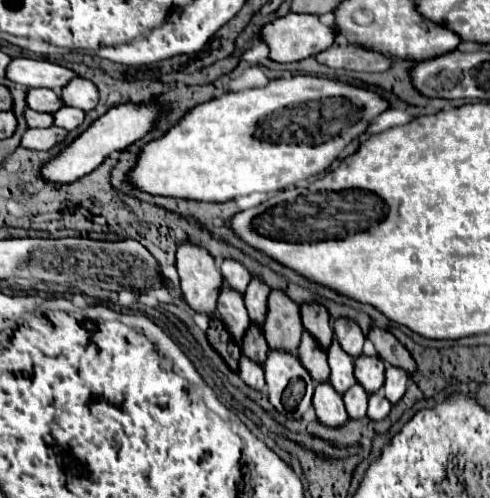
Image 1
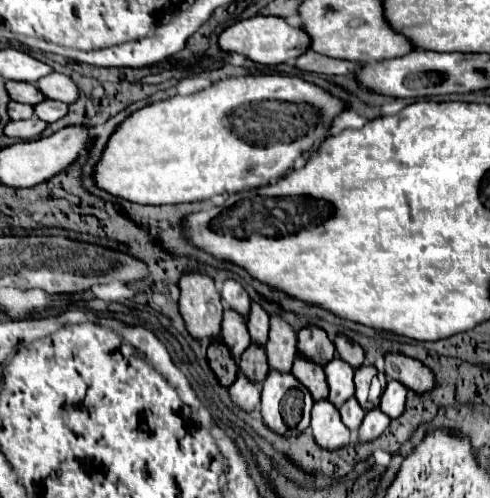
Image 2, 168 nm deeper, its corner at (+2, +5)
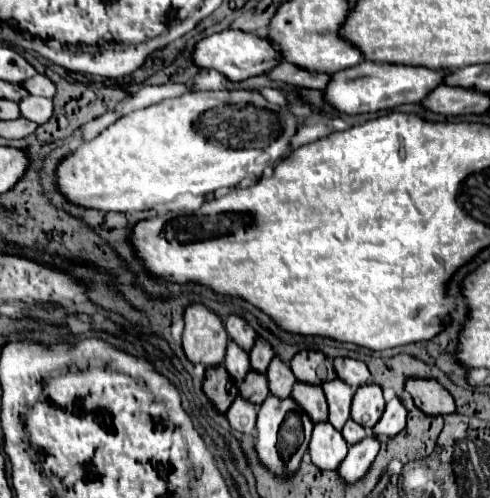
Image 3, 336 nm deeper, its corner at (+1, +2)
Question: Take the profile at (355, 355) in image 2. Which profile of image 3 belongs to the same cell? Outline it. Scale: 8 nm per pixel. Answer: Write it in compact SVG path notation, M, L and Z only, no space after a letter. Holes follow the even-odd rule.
M336 358L334 368L336 368L336 376L342 380L348 380L348 384L352 388L358 388L370 376L366 364L360 360L354 360L354 358Z

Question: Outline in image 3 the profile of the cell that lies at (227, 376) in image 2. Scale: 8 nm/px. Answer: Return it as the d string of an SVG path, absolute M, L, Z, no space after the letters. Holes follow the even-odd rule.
M220 364L220 366L206 368L204 392L214 402L216 410L224 414L230 408L230 404L234 402L234 398L236 398L238 386L236 386L234 378L226 372L226 368Z

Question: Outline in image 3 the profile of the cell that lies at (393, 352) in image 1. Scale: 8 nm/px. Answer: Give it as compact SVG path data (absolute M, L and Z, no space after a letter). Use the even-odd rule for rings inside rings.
M408 378L406 392L410 392L410 396L414 398L414 404L430 416L436 416L436 414L444 416L444 414L450 414L456 410L454 398L438 380Z

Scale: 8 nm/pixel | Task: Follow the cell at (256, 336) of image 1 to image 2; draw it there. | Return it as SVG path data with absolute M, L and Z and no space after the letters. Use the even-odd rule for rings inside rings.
M251 345L239 363L239 371L249 377L249 381L255 381L257 385L265 381L267 373L269 373L269 365L267 365L267 355L263 349L259 349L257 345Z

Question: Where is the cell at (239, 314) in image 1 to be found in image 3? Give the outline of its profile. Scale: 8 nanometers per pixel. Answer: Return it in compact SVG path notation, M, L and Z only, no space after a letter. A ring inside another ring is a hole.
M234 340L228 342L228 350L224 356L224 366L226 370L234 376L234 380L240 384L246 376L246 372L250 370L250 360L248 360L248 352L244 348L240 348Z

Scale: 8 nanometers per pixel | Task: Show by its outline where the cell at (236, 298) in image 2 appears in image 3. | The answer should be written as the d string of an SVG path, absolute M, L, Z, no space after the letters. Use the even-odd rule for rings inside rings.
M230 314L228 320L226 320L226 332L244 350L250 350L250 344L254 344L256 332L254 332L254 328L242 316Z

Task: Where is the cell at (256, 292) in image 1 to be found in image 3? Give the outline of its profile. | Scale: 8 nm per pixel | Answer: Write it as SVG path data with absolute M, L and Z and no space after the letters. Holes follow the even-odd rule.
M256 336L256 342L254 342L252 350L250 350L250 366L252 366L252 370L264 374L270 360L272 360L272 356L274 356L274 348L268 344L268 340L264 340L262 336Z

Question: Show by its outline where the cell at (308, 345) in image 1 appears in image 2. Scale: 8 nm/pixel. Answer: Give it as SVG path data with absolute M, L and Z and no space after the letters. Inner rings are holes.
M295 357L291 373L309 389L313 401L327 399L327 381L325 381L325 373L321 365L309 363L303 357Z

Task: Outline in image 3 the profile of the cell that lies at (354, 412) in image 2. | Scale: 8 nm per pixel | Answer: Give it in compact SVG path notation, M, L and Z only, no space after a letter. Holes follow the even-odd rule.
M352 418L344 424L344 428L342 428L342 436L344 436L344 440L348 442L348 444L356 444L356 442L360 442L364 436L366 436L366 428L364 426L360 426L358 422L354 422Z

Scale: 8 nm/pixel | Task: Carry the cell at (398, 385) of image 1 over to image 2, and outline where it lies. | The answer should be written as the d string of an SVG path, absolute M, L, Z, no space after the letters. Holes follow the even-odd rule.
M389 381L383 395L381 395L381 403L379 403L379 409L391 417L391 419L397 419L403 411L405 411L405 395L407 395L407 389L405 385L401 385L399 381Z

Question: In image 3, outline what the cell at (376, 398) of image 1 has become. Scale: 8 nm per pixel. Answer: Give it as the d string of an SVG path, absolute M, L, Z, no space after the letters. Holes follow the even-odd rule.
M368 432L368 436L366 436L362 442L350 446L348 456L344 458L344 462L342 462L340 468L338 468L340 476L342 476L344 480L348 480L348 482L360 480L360 478L366 474L366 470L370 468L370 464L372 464L372 460L376 458L378 450L380 450L380 440L378 440L378 436L374 436L372 432Z

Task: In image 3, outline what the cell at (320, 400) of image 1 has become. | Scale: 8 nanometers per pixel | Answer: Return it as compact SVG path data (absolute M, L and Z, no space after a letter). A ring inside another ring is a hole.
M328 422L314 424L312 440L310 440L310 456L312 462L320 470L336 470L348 452L348 444L344 436Z

